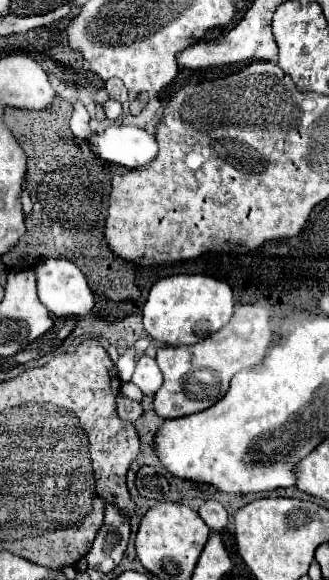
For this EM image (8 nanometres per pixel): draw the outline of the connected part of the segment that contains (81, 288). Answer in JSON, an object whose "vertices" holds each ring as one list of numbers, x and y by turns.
{"vertices":[[45,259,45,263,39,263,33,269,35,277,37,277,37,293,41,303,57,317,65,317,65,315,75,315,75,317,87,317,93,311,95,305,95,297,91,287,87,285,85,275,81,273,81,269,65,259]]}

